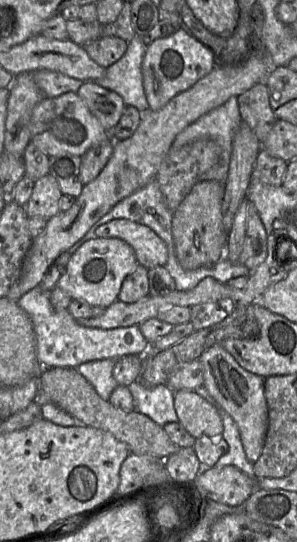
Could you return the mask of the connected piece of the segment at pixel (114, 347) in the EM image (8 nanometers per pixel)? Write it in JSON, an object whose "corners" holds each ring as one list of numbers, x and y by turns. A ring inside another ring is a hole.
{"corners":[[40,285,26,292,18,301,30,316,36,335,39,362,44,367,75,367,82,363,106,358,118,359,125,355,146,355,156,349,151,347,139,325,112,329,91,328,80,325,68,309,56,309,50,301,51,291]]}

